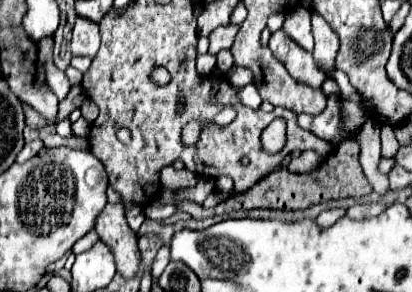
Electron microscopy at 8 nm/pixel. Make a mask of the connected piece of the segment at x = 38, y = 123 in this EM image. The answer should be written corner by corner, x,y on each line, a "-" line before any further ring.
21,102
21,105
23,106
23,110
25,110
25,116
27,116
27,124
29,124
29,128
39,130
39,128
43,128
43,126
47,126
47,124
57,124
57,120
55,120
55,122
47,122
47,120
43,120
37,112
33,112
31,106
28,106
23,102

